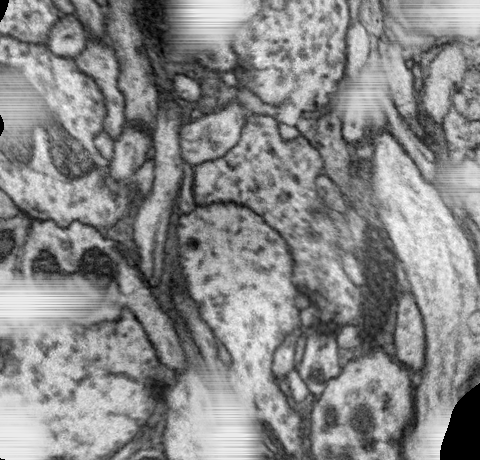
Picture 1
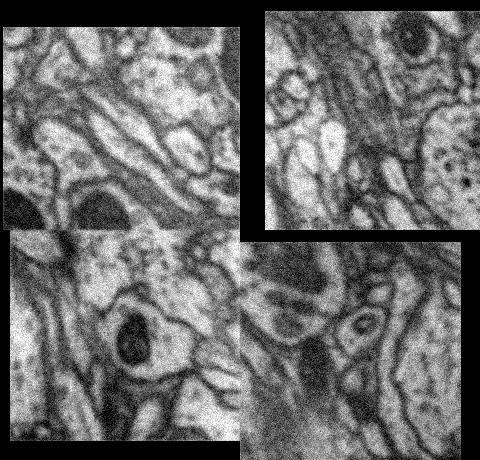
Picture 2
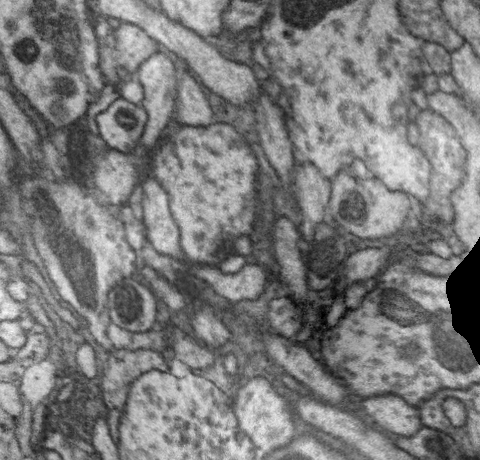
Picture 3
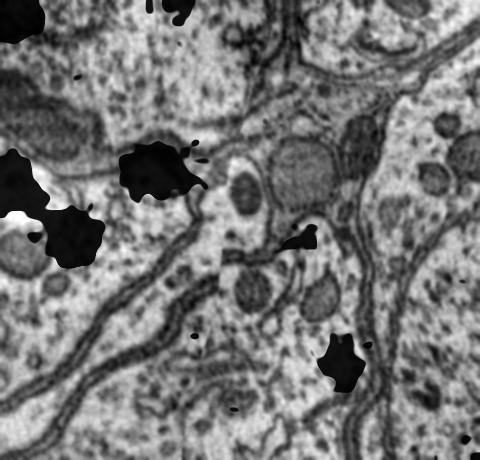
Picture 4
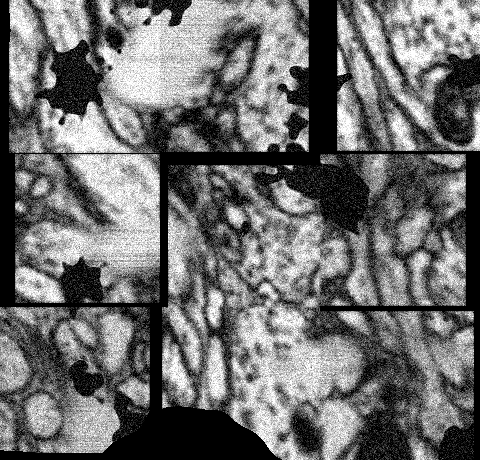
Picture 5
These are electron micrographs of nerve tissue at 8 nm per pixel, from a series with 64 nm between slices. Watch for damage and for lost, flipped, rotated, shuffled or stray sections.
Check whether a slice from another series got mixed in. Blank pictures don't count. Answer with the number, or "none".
4

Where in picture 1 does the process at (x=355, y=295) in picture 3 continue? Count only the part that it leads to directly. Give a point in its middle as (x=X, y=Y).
(x=104, y=143)

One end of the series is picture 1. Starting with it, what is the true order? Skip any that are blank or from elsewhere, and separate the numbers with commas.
1, 5, 2, 3

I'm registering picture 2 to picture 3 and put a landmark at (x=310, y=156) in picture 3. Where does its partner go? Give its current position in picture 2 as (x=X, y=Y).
(x=93, y=291)

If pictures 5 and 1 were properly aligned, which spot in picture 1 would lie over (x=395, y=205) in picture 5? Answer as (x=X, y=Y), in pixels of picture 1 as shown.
(x=136, y=195)

